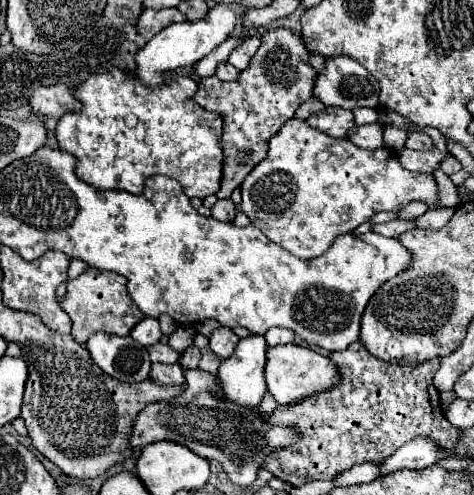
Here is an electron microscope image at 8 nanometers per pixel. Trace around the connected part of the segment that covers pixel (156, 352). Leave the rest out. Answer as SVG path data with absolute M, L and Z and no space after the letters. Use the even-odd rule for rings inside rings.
M160 342L154 344L154 346L150 346L148 354L150 354L152 362L166 362L166 364L174 364L180 358L178 352L174 352L168 344L160 344Z

